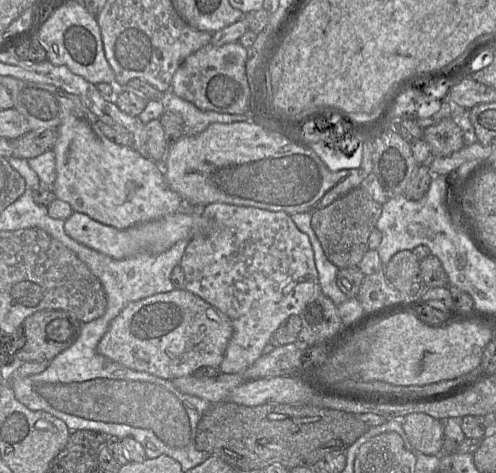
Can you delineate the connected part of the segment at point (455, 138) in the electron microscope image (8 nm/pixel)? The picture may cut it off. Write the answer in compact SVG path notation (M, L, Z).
M445 118L423 128L423 139L429 144L432 156L447 156L465 146L457 118Z

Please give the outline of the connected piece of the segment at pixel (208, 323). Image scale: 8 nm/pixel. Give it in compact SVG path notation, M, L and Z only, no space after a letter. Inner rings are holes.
M185 290L155 294L131 302L110 323L97 353L126 368L173 380L203 367L217 367L233 334L230 318L199 296Z

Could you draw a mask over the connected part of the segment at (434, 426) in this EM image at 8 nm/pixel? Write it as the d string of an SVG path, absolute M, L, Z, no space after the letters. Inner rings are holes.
M410 413L397 419L417 453L441 455L443 453L443 421L425 413Z

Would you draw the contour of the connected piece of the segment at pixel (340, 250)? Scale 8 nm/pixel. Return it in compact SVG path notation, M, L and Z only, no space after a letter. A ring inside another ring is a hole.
M361 187L355 188L327 207L311 215L311 227L319 239L330 262L339 269L357 267L369 250L368 239L382 212L382 204L376 202Z

